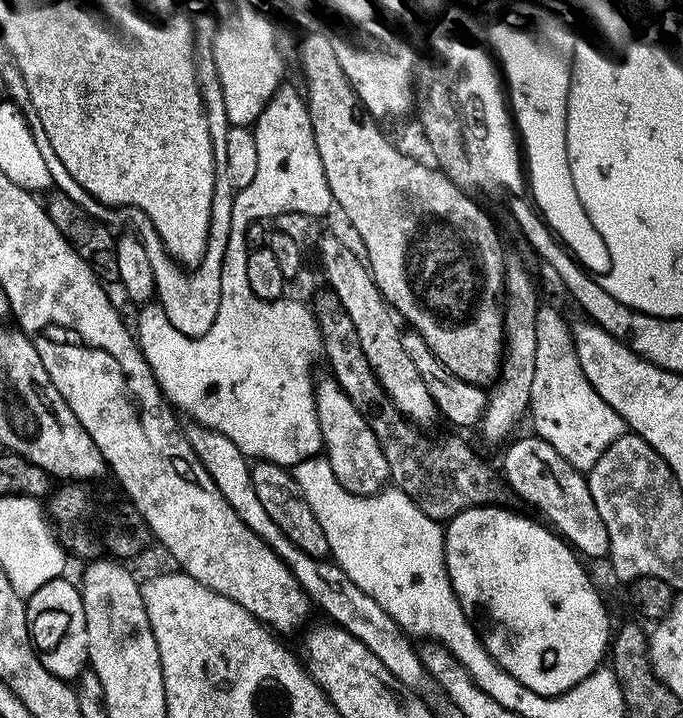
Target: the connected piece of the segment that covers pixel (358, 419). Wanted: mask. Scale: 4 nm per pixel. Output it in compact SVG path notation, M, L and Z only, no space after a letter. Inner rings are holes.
M327 378L316 384L316 409L322 452L333 468L334 478L350 494L368 496L380 492L390 480L386 456L366 418L337 380Z

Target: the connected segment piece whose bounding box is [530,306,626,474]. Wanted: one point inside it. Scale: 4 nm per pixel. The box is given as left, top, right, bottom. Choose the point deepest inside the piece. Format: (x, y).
(567, 412)

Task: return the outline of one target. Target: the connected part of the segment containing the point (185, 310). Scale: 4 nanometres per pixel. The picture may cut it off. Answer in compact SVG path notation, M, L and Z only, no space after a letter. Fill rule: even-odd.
M204 54L196 61L196 73L198 74L198 82L200 83L200 97L204 99L204 109L206 110L206 120L210 126L210 142L214 150L214 162L216 163L217 175L216 185L214 186L214 196L212 198L212 217L210 218L210 230L208 231L208 241L206 242L206 250L204 256L200 259L200 263L191 269L192 276L187 276L185 269L181 267L177 261L169 256L164 249L164 243L160 241L160 236L156 229L148 226L145 232L142 232L142 239L148 257L150 258L150 266L154 266L154 282L156 283L156 296L161 308L164 309L166 318L174 326L174 330L178 330L187 336L201 336L206 334L206 330L210 330L210 326L214 322L214 318L218 314L218 302L220 301L220 279L222 278L222 270L224 269L224 255L226 254L226 246L230 238L230 230L232 229L232 219L230 218L230 210L232 209L232 197L234 189L230 178L226 178L223 172L226 170L226 130L229 128L228 115L226 114L226 98L222 98L222 82L218 78L218 66L211 54Z

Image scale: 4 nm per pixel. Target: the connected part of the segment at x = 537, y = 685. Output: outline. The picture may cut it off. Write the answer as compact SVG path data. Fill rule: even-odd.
M504 506L468 507L447 521L444 566L447 583L456 591L464 613L482 633L490 655L501 661L522 686L541 694L559 694L568 692L605 663L610 648L608 608L584 569L585 561L563 536L540 524L507 512Z

